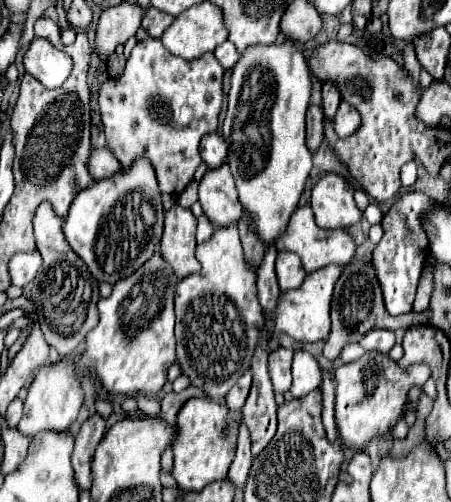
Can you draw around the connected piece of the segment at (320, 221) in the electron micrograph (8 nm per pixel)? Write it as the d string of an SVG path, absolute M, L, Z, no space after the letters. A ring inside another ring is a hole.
M326 174L318 180L312 188L310 206L316 224L324 230L346 230L362 220L362 212L354 202L354 188L338 174Z

